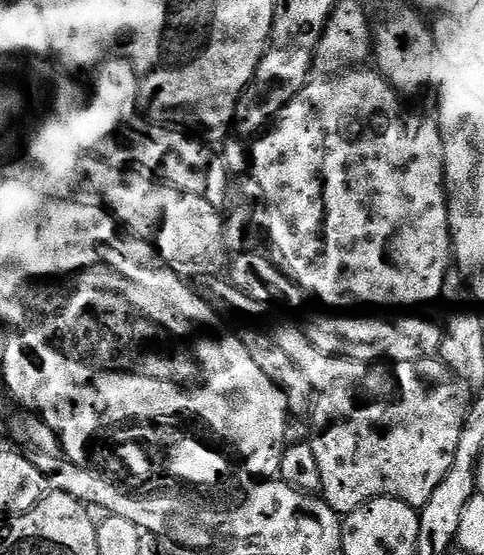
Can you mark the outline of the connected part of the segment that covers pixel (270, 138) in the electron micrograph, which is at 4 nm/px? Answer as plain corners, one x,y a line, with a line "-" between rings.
343,68
337,72
331,73
326,78
315,77
306,83
303,90
296,96
292,96
292,100
288,100
288,104
274,117
268,129
261,136
253,139
252,145
249,147
249,169
252,174
258,177
258,184
262,188
263,194
266,196
266,230
270,233
269,253
272,255
274,262
283,272
297,280
301,284
302,289
307,295
319,298
326,308
354,308
350,306
398,306
394,308
418,308
421,302
434,302
442,298
442,289
446,283
447,274
452,270
452,243
450,241
450,204
446,192
446,169
444,168
444,140
442,139
442,129
433,117
430,118
426,114
417,114
414,110
409,110
407,103
402,95
395,92
389,84
382,79
382,75
377,69
362,70
366,68

